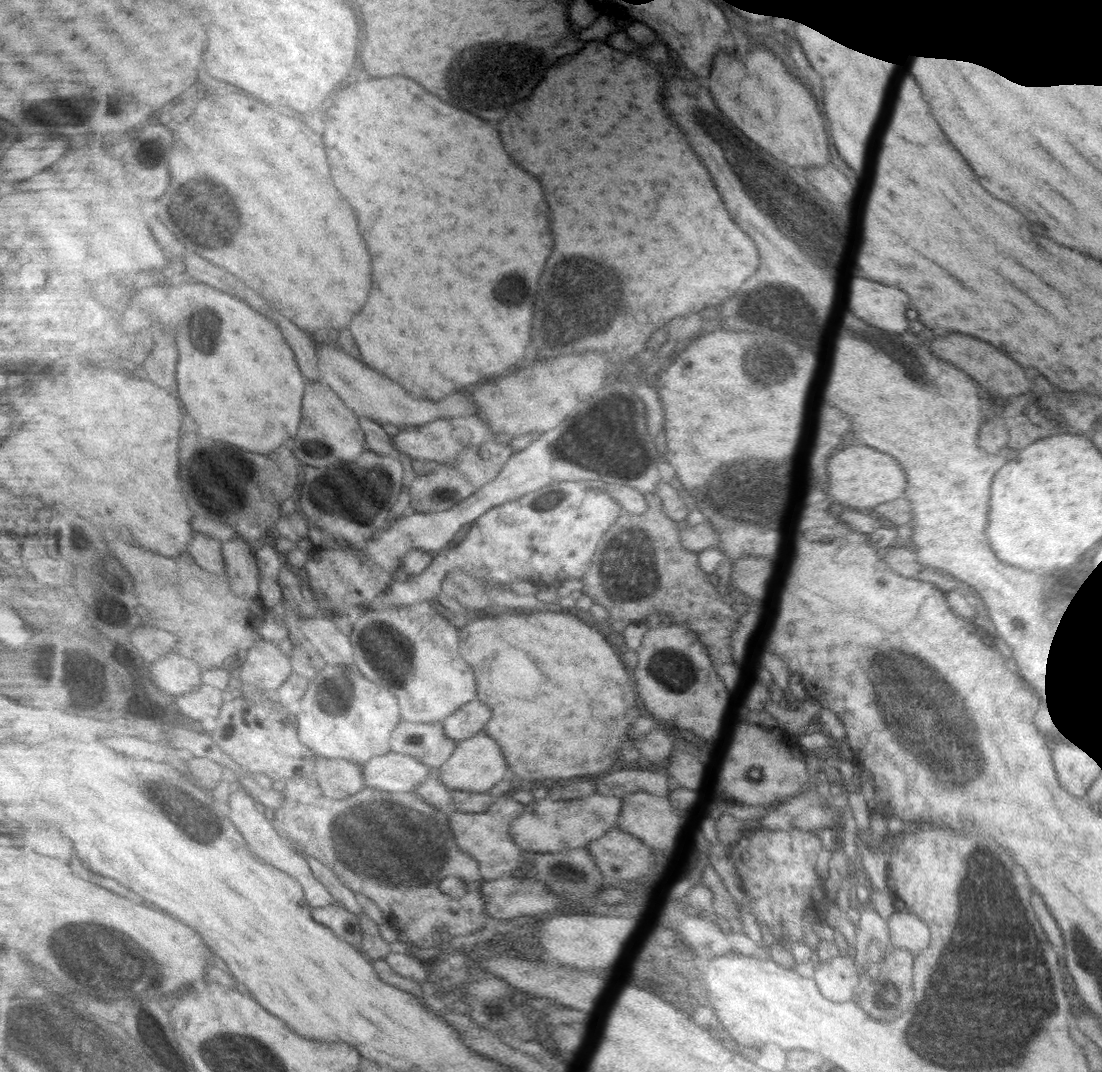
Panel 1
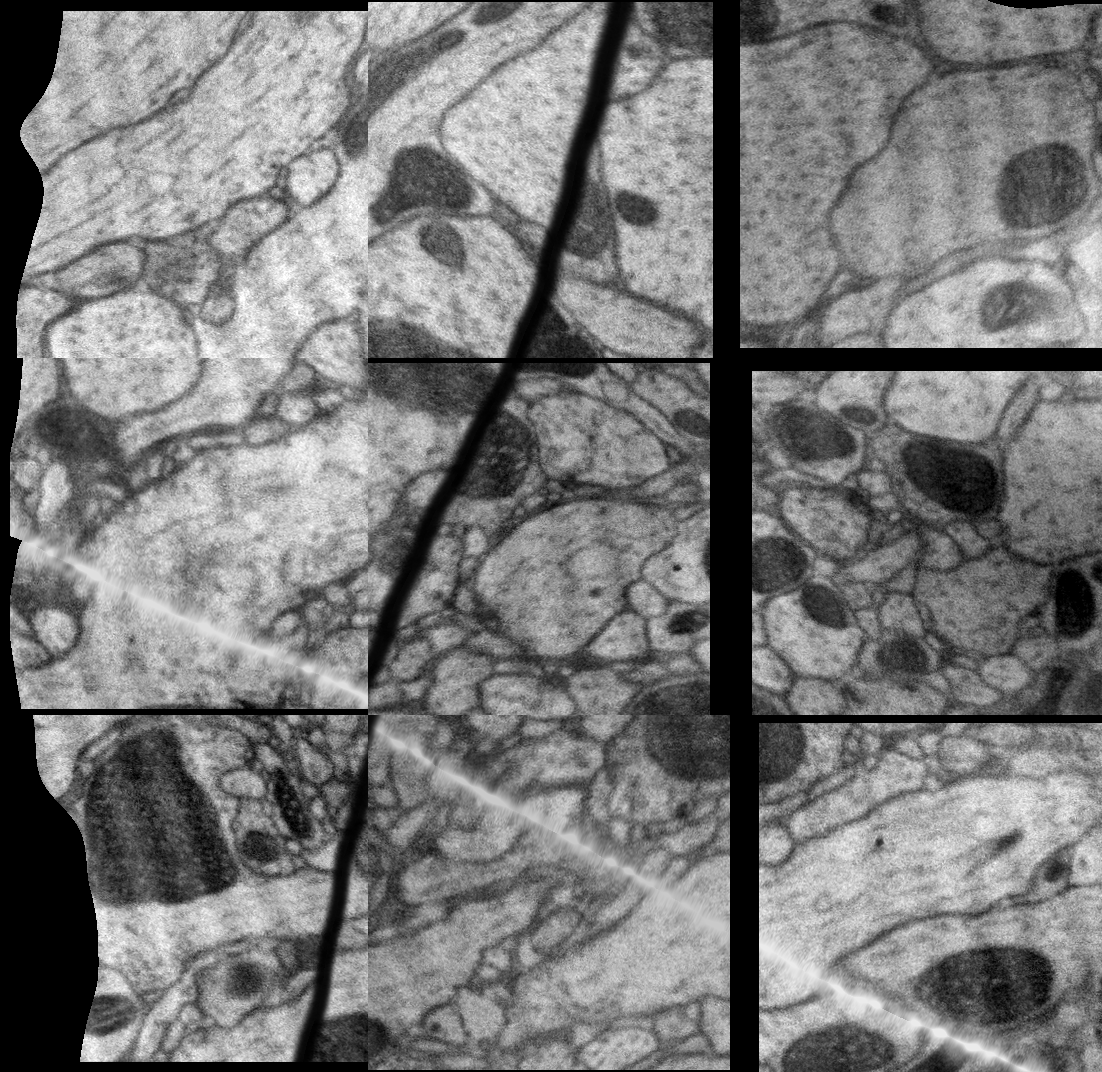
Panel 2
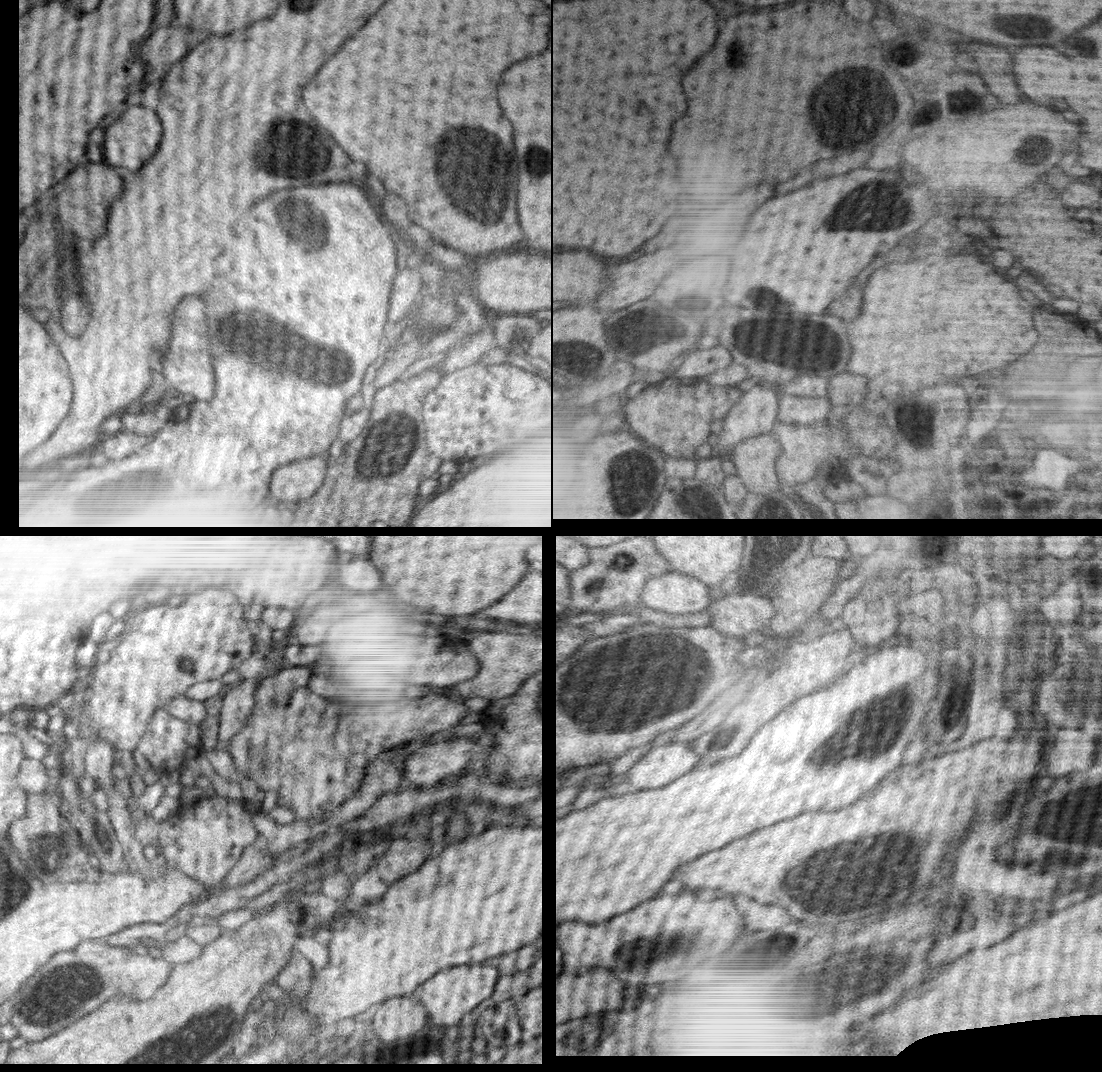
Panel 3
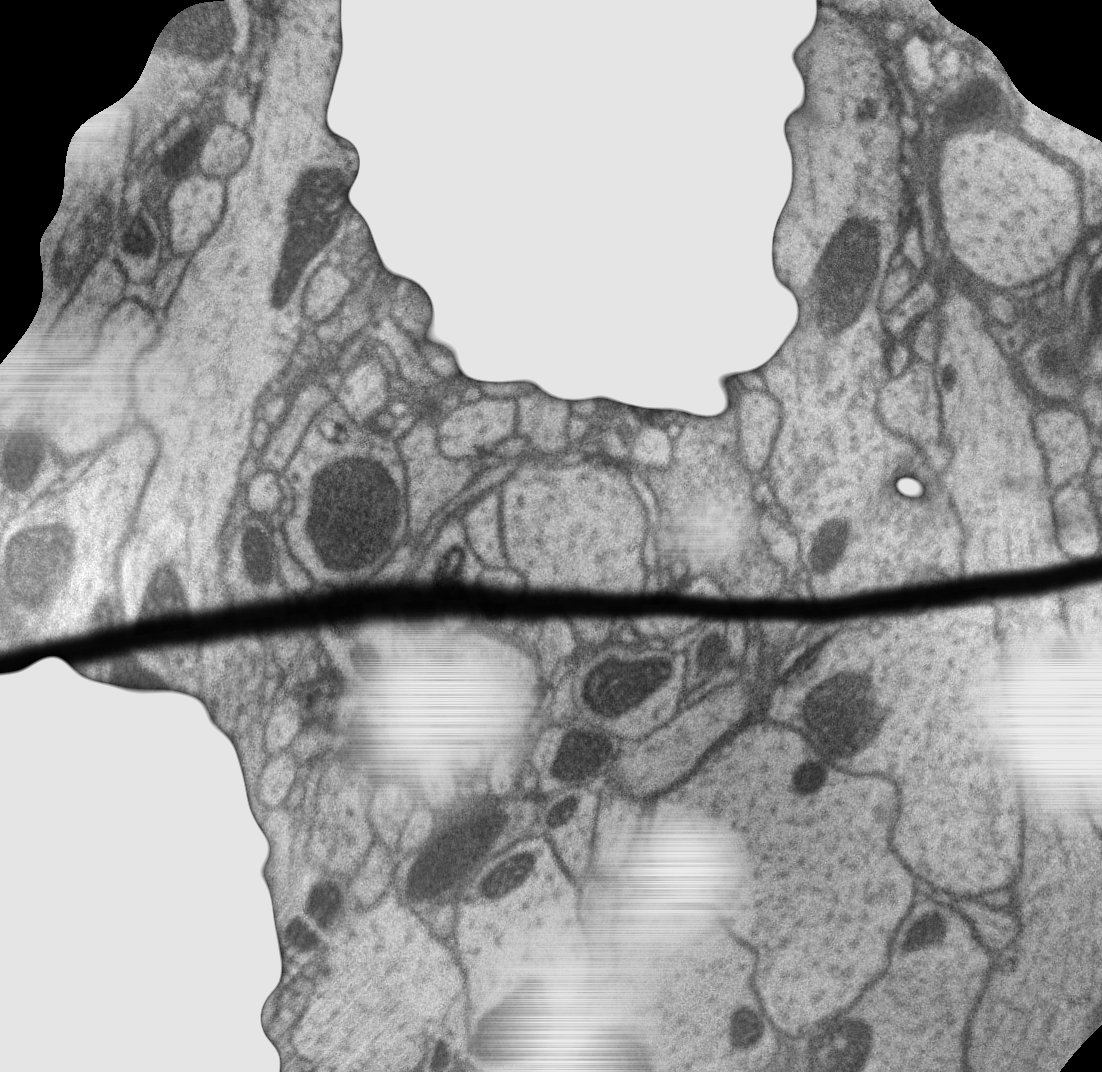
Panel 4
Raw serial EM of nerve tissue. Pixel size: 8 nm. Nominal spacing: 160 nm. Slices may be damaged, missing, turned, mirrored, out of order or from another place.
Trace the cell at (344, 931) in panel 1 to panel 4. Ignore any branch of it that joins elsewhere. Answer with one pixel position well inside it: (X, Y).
(263, 495)

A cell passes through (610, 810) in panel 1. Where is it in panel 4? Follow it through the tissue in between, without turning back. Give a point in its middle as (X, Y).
(469, 429)

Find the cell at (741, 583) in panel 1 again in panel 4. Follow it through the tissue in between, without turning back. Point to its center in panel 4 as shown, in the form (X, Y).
(758, 418)

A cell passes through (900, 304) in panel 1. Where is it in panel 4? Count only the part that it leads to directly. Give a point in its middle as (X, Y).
(1077, 526)

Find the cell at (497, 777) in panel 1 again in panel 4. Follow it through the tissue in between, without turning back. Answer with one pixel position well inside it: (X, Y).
(480, 523)

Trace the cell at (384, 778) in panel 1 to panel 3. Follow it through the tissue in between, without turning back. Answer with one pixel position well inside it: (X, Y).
(679, 593)

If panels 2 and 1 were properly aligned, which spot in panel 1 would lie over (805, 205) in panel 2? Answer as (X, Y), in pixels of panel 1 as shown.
(384, 268)

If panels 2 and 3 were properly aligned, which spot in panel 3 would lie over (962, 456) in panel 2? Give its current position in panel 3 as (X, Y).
(793, 322)

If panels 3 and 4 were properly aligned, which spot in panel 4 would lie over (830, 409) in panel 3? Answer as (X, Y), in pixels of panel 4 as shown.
(386, 817)

